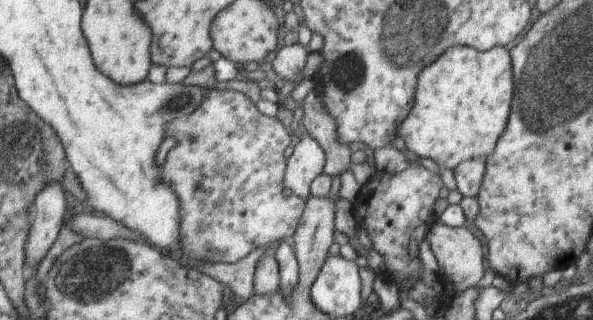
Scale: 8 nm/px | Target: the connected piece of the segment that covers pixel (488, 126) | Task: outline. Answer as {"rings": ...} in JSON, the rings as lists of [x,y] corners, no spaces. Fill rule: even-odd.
{"rings":[[[455,45],[457,49],[445,51],[441,59],[433,61],[427,69],[423,67],[417,77],[416,99],[409,115],[399,123],[397,135],[403,137],[406,147],[416,153],[418,157],[433,159],[439,166],[453,170],[463,161],[475,157],[489,157],[496,149],[500,139],[511,105],[517,97],[519,86],[517,85],[517,73],[513,69],[511,49],[505,49],[503,45],[482,52],[475,48],[463,45]]]}

